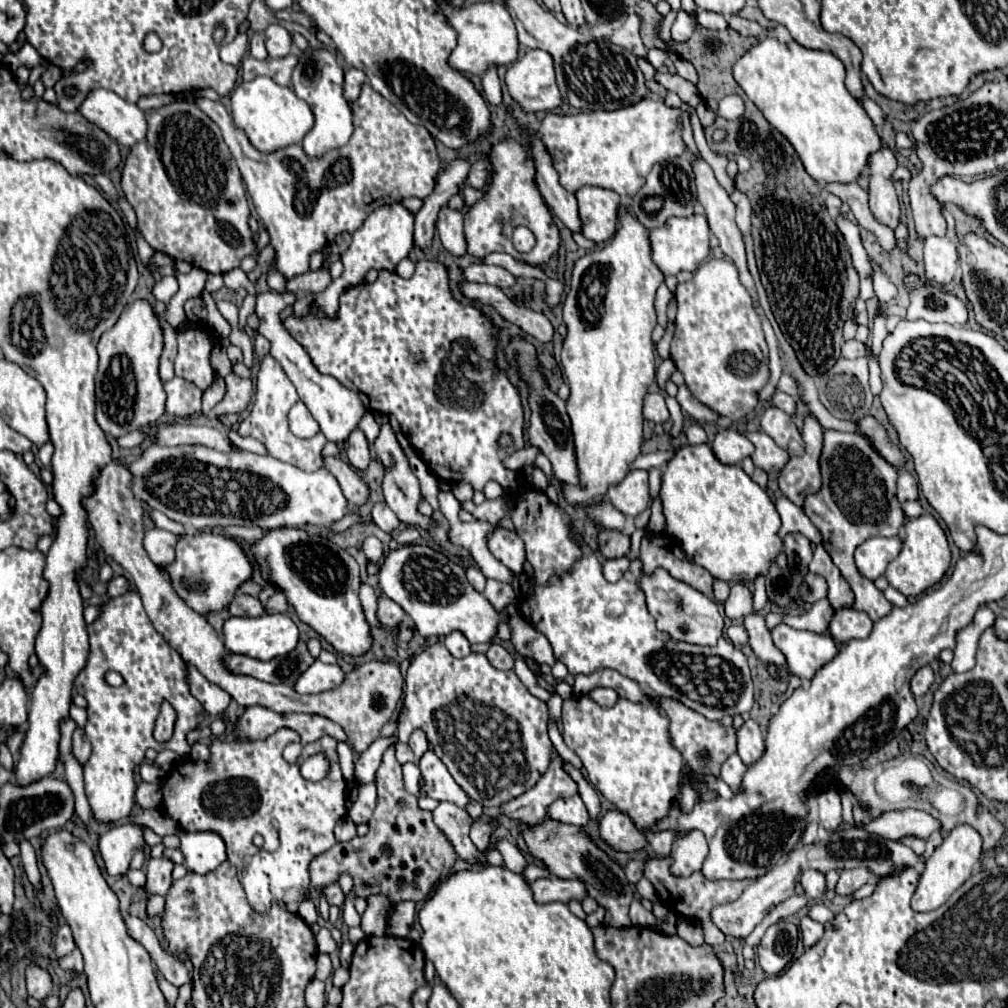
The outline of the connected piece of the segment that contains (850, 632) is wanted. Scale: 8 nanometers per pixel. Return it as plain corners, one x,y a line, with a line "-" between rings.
841,609
835,611
829,633
835,641
845,643
849,639
865,639
873,629
873,621
865,611

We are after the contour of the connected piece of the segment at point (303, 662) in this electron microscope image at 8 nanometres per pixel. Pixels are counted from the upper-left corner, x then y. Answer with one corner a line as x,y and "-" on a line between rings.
301,639
295,651
275,657
271,661
259,661
245,655
229,653
229,669
237,669
237,673
249,673
253,677
261,677
261,681
269,683
285,683
293,685
293,681
315,661
309,653
307,643

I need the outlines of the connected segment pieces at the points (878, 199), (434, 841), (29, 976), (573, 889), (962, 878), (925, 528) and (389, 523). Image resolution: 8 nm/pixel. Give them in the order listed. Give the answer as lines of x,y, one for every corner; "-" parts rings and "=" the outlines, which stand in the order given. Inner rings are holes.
881,143
881,149
871,153
867,159
869,169
869,207
873,209
873,215
889,225
891,229
899,223
899,201
893,187
893,171
897,169
897,159
889,147
=
395,743
383,755
377,771
377,807
375,817
369,821
369,833
365,837
353,837
349,843
335,843
333,849
311,861
311,885
327,887
333,885
339,875
349,873
355,881
357,897
383,895
393,905
401,901
425,901
433,891
435,883
443,881
457,859
451,841
433,823
431,811
417,805
417,797
407,793
403,787
401,763
395,757
-
429,857
437,857
437,869
429,863
=
31,963
25,967
25,981
27,981
27,995
35,997
37,1001
43,1001
47,995
51,995
53,981
49,971
41,969
39,965
=
559,877
537,879
529,887
531,887
533,899
537,903
549,903
549,901
569,903
571,899
581,901
587,895
585,885
581,885
581,881
565,881
565,879
559,879
=
971,825
953,827
953,831
943,839
943,843
927,859
919,885
911,899
911,907
915,911
933,911
945,905
947,899
953,895
953,891
957,891
969,879
979,857
981,857
981,835
=
923,513
921,517
911,519
905,525
903,549
889,563
889,567
885,571
885,577
887,577
891,587
899,589
907,597
915,597
915,595
923,593
925,589
933,587
937,581
941,581
941,577
949,569
949,563
951,563
951,551
949,551
949,543
947,543
945,531
939,527
939,523
935,521
933,515
=
375,503
373,505
373,521
377,527
381,527
385,533
391,533
393,529
399,527
399,519
395,517
395,513
383,503

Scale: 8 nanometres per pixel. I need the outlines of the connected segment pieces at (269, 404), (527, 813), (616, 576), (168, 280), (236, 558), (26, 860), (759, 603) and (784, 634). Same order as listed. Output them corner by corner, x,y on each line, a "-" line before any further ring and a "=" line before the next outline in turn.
265,355
261,359
259,365
259,373
257,373
257,393
255,393
255,403
251,413
239,423
237,433
241,437
255,437
257,441
261,441
269,455
281,459
281,461
289,461
291,465
303,469
303,471
317,471
323,467
323,449
327,443
326,437
319,432
310,439
291,439
291,431
287,425
287,413
293,407
293,403
297,403
297,391
289,381
289,377
285,377
285,371
281,369
281,365
277,365
277,361
271,355
=
551,751
551,767
541,777
541,781
525,791
521,797
515,797
513,801
507,801
501,805
501,813
507,815
513,821
525,823
525,825
537,825
543,823
545,809
549,803
553,803
559,797
571,797
577,793
577,785
569,781
569,775
561,769
561,757
557,751
=
617,557
617,559
607,559
603,563
603,575
607,581
615,583
623,577
623,573
629,569
629,559
627,557
=
163,277
157,285
155,285
155,289
153,289
153,293
169,293
169,299
177,293
177,279
175,277
=
187,531
179,535
175,545
175,561
161,567
173,585
173,591
187,603
197,607
203,617
213,611
223,611
237,595
241,583
251,581
253,565
241,545
225,535
207,531
=
16,839
16,842
20,847
20,857
27,877
35,890
40,890
42,888
41,875
37,864
36,852
27,840
=
757,577
755,581
755,593
753,593
753,611
759,613
767,605
767,595
765,595
765,579
=
777,625
773,645
785,655
787,667
793,675
811,679
813,673
837,655
837,645
829,635
811,631
797,631
789,625

